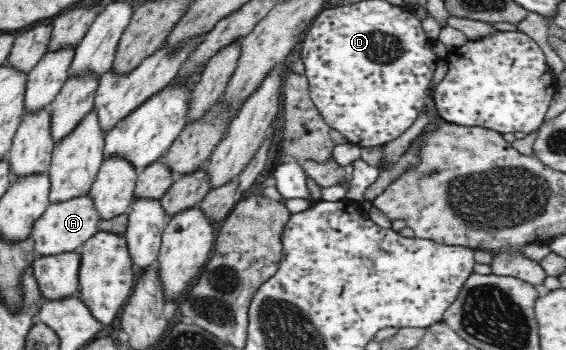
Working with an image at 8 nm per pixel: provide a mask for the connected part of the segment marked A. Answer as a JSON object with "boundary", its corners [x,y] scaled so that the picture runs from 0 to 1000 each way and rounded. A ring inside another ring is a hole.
{"boundary":[[[147,551],[147,557],[118,574],[87,580],[80,609],[62,631],[57,649],[55,671],[60,689],[60,720],[67,731],[97,731],[104,723],[143,711],[157,680],[173,666],[175,626],[175,606],[159,551]]]}

